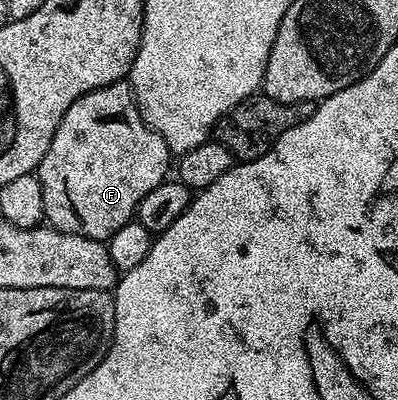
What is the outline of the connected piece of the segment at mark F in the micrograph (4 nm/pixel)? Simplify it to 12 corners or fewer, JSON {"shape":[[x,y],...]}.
{"shape":[[129,81],[64,112],[36,171],[45,221],[106,242],[172,152]]}

